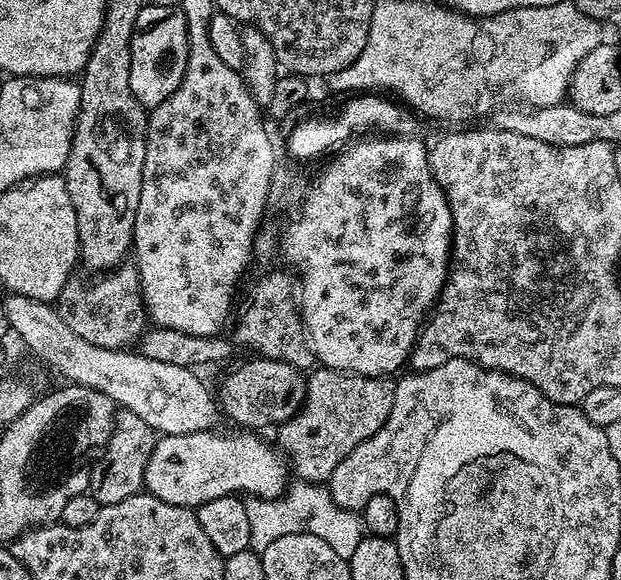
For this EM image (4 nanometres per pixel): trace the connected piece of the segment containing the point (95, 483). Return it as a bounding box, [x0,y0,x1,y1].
[88,409,156,507]

